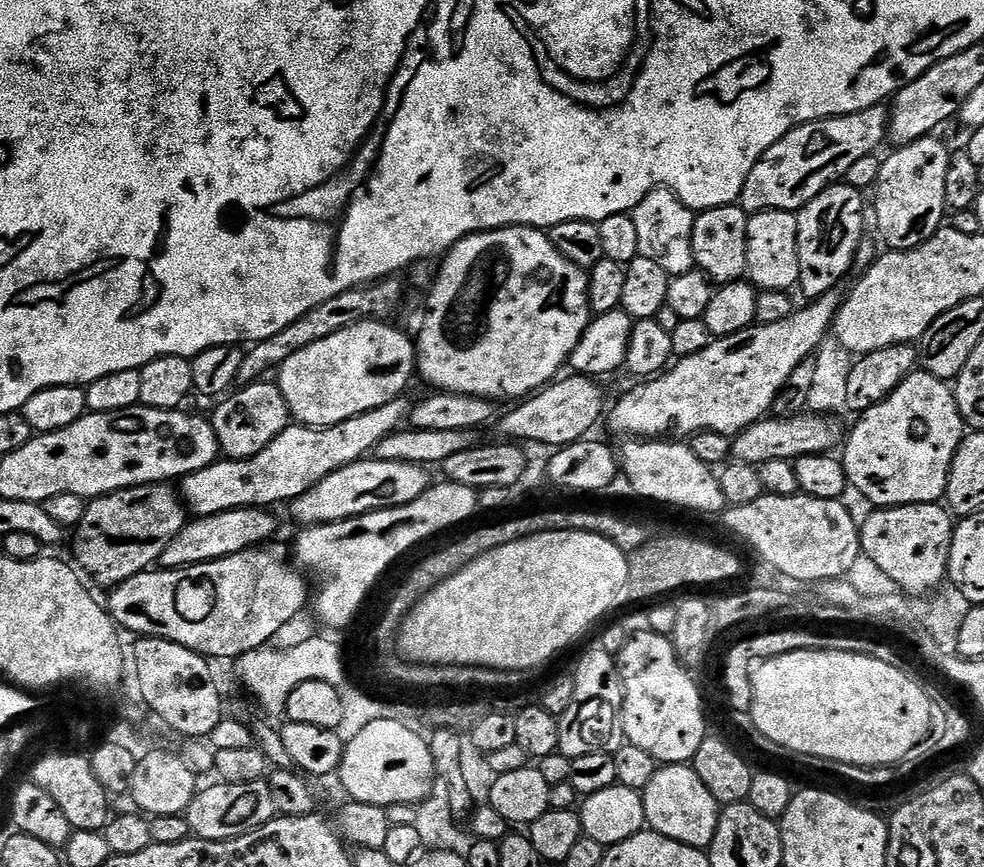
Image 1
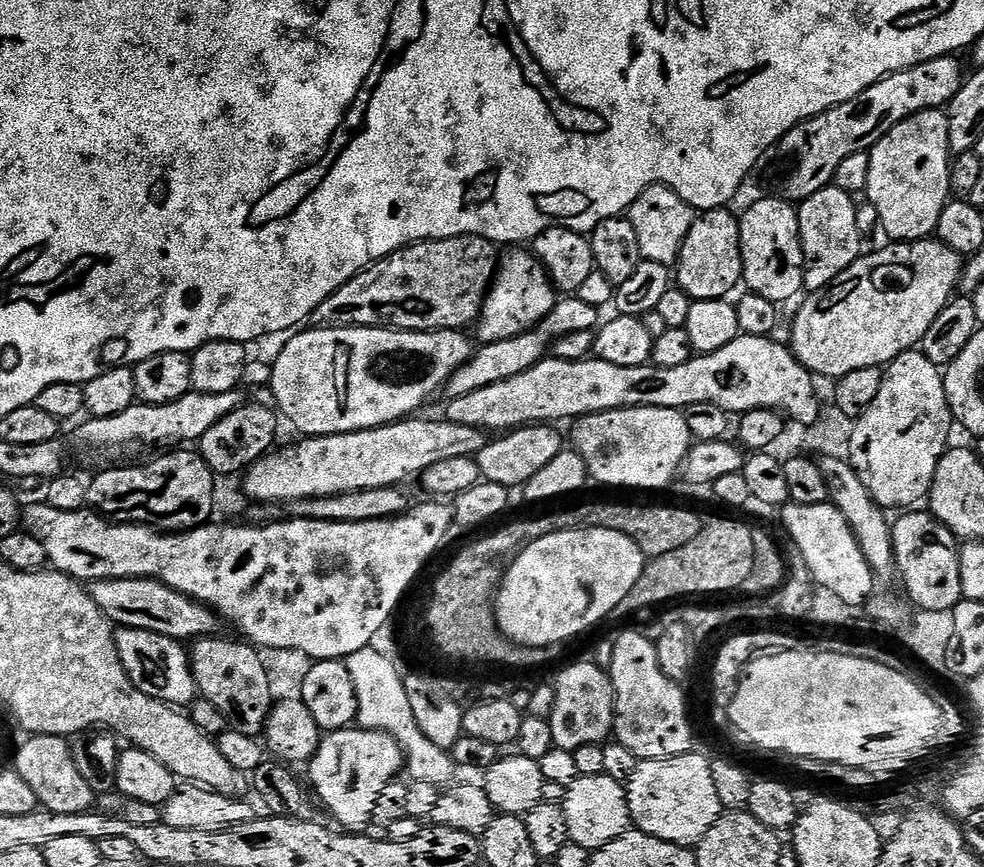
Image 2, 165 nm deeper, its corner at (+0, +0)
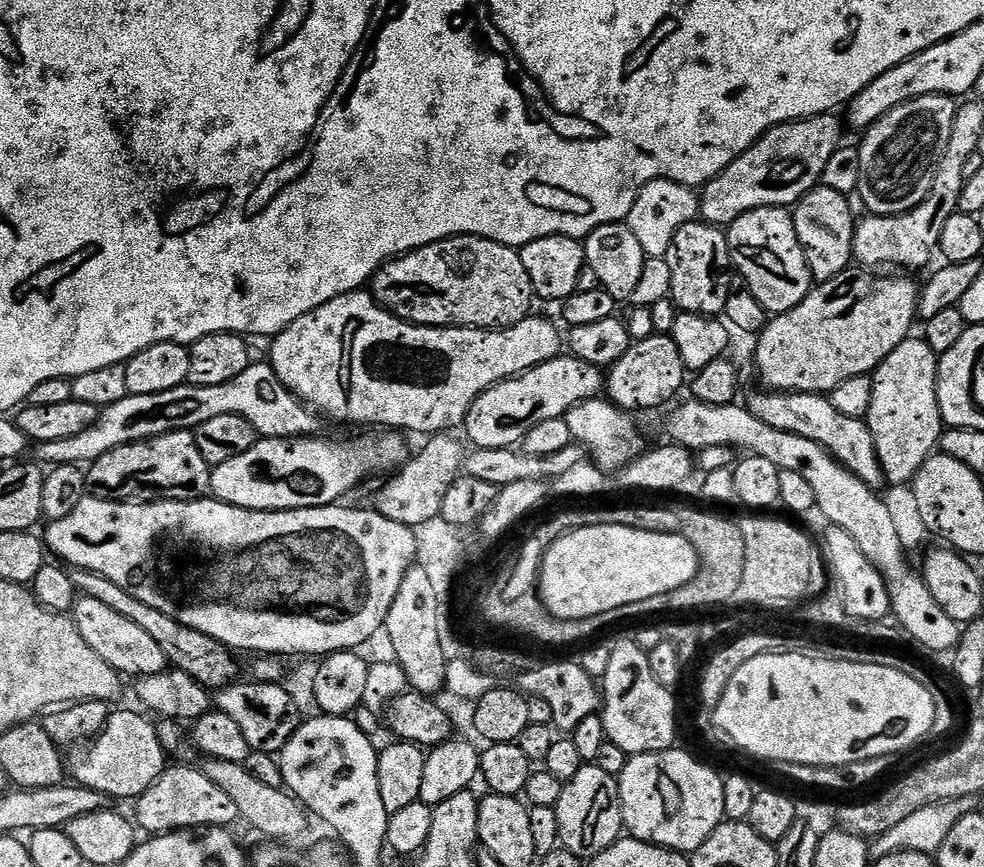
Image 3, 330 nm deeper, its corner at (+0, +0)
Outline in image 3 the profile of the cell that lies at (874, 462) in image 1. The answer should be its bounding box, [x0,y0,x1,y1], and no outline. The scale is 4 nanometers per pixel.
[866,338,946,485]

